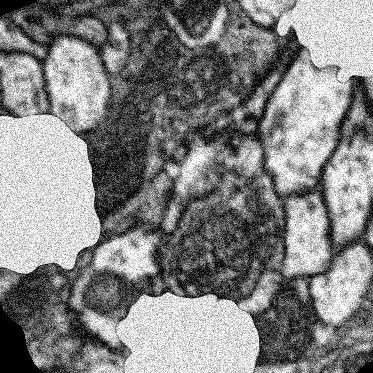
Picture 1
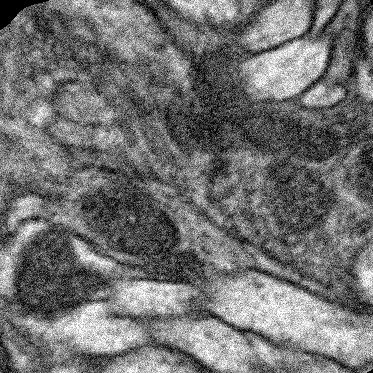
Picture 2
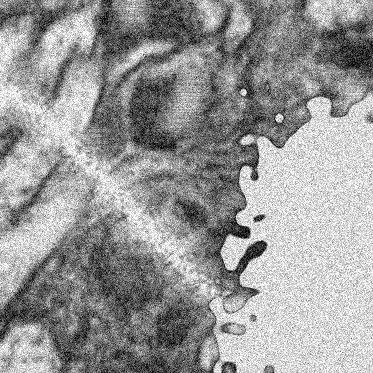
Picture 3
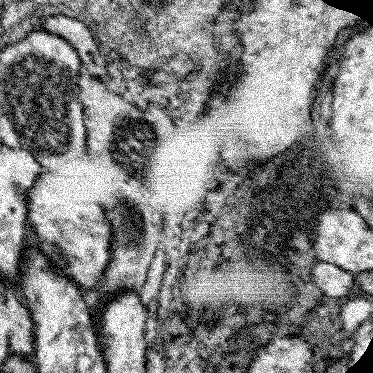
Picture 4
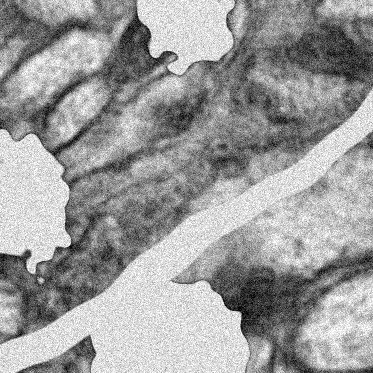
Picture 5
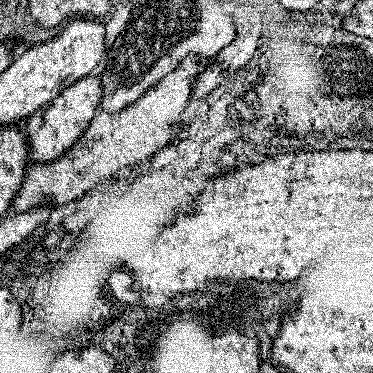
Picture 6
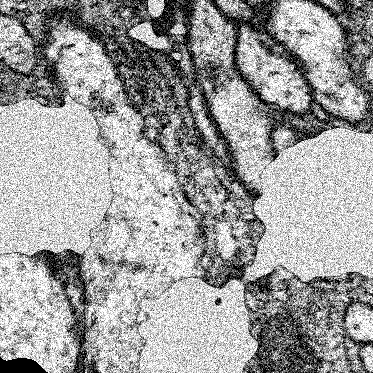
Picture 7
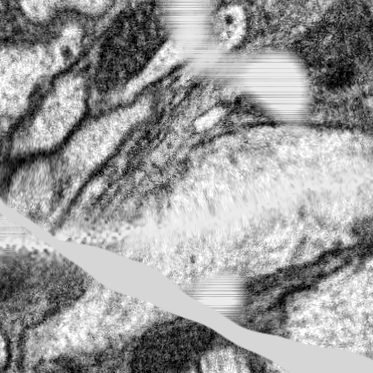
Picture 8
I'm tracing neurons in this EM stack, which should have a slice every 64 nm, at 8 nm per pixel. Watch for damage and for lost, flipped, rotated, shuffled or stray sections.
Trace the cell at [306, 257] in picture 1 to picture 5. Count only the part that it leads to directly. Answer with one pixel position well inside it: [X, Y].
[59, 127]

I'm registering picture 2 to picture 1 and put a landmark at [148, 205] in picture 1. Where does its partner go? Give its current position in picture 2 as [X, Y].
[170, 159]

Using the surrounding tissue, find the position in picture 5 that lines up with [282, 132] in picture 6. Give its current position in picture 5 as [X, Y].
[278, 116]

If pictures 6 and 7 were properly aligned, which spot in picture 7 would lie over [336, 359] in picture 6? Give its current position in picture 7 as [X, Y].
[2, 312]

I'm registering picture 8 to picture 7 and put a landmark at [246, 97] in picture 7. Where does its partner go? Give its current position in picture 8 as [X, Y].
[85, 130]

